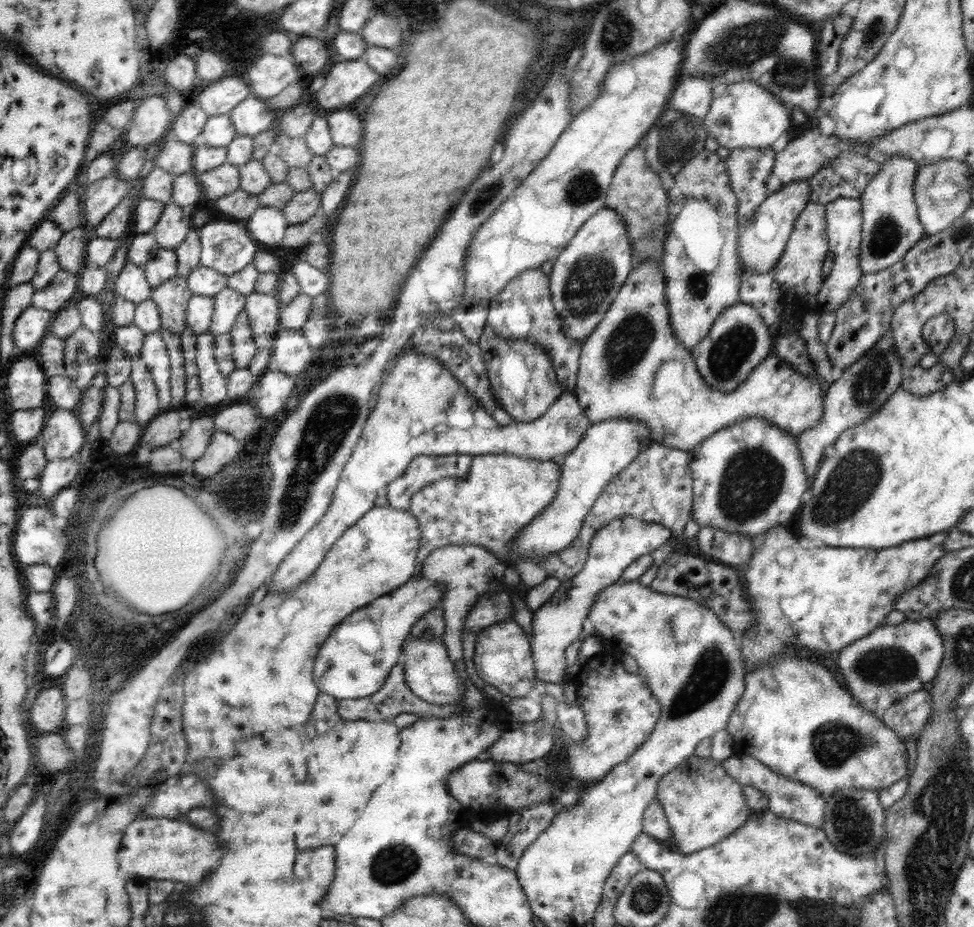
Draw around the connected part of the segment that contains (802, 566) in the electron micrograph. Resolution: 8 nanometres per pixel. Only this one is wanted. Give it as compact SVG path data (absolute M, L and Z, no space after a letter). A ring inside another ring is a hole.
M779 524L759 536L748 562L748 570L744 570L744 586L756 615L754 626L737 636L741 641L740 650L746 672L767 660L773 660L786 646L796 646L808 654L820 655L839 652L865 637L880 627L884 618L894 611L896 596L910 587L916 587L926 575L931 575L934 566L947 554L942 546L936 546L926 538L909 540L878 551L836 547L833 551L807 552L799 546L798 535L791 527L791 524ZM784 549L791 550L795 555L795 561L789 568L783 568L776 560L778 552Z

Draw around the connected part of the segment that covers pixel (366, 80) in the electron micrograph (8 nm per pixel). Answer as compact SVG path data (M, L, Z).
M365 60L334 63L326 74L326 84L316 93L316 102L322 108L338 108L342 104L350 104L366 94L378 80L380 76Z

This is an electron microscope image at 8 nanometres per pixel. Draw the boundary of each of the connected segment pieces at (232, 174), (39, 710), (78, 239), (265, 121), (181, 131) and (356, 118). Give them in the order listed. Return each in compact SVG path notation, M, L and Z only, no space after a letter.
M224 162L216 168L196 172L195 177L199 182L201 191L205 198L215 201L221 196L226 196L235 190L240 189L240 175L236 165Z
M46 688L38 694L30 708L32 724L42 732L60 732L67 724L65 706L67 700L58 688Z
M84 224L62 234L60 240L52 248L62 270L75 275L83 270L83 267L87 265L85 258L87 242L92 235Z
M250 94L229 114L237 135L253 137L270 128L274 116L266 100Z
M197 103L186 106L180 114L174 116L171 131L180 142L196 145L208 118L208 114Z
M334 112L326 116L333 144L361 149L364 136L362 114L354 112Z

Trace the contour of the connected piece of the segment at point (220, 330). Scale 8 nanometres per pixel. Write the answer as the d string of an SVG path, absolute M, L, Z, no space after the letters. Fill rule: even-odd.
M228 286L213 297L215 301L209 333L220 336L232 330L237 314L245 310L246 297Z

